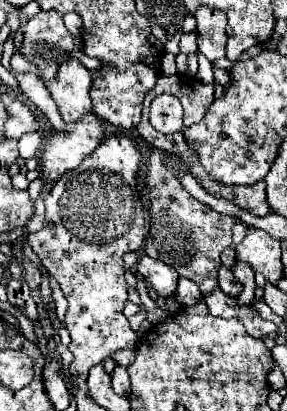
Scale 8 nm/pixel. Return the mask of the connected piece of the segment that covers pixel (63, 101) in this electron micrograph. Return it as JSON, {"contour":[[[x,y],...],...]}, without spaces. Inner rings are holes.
{"contour":[[[67,60],[61,64],[55,82],[47,82],[53,100],[65,122],[75,122],[93,110],[89,98],[91,72],[79,60]]]}

